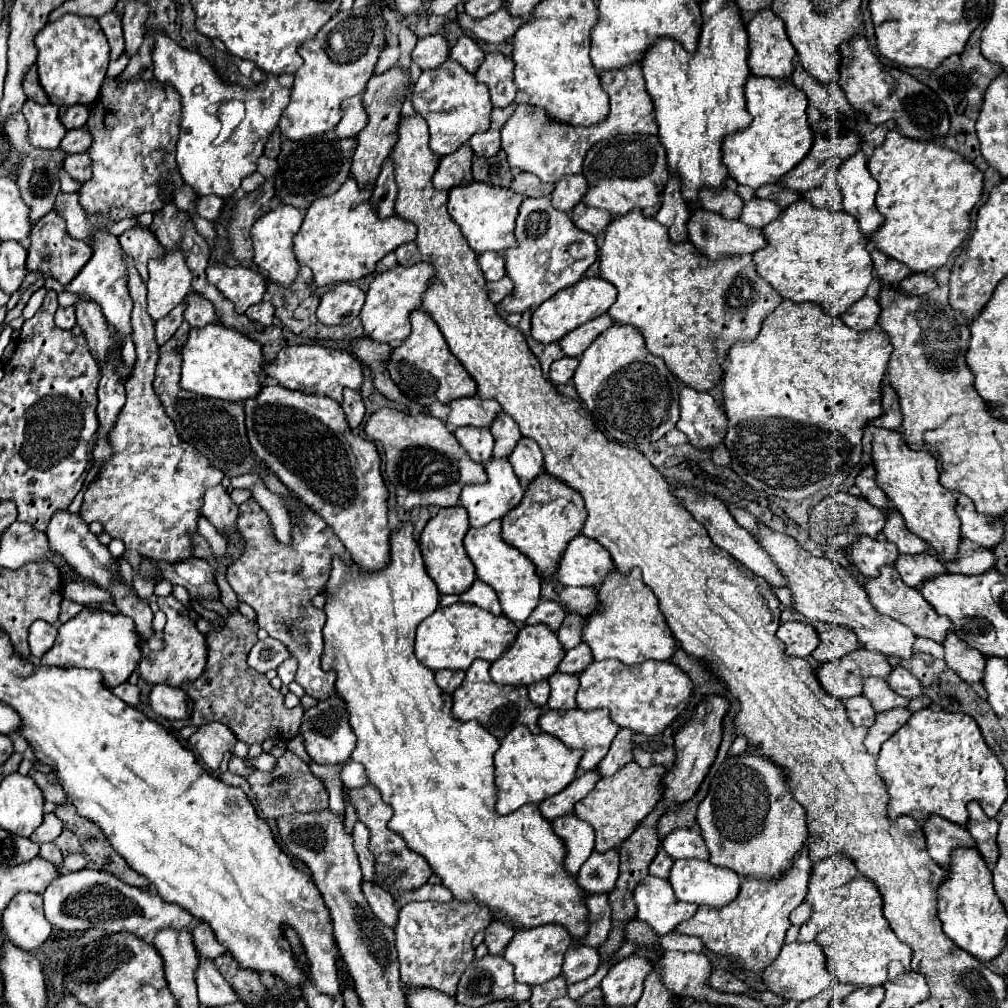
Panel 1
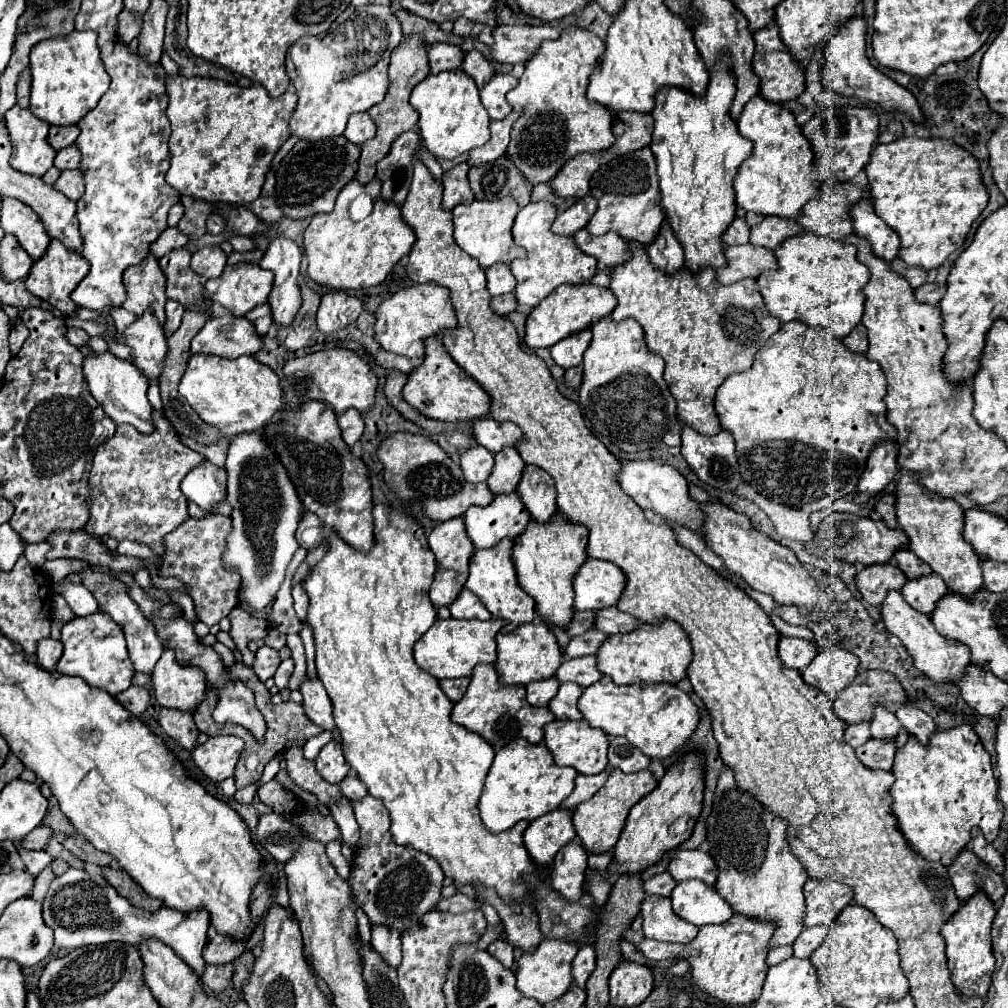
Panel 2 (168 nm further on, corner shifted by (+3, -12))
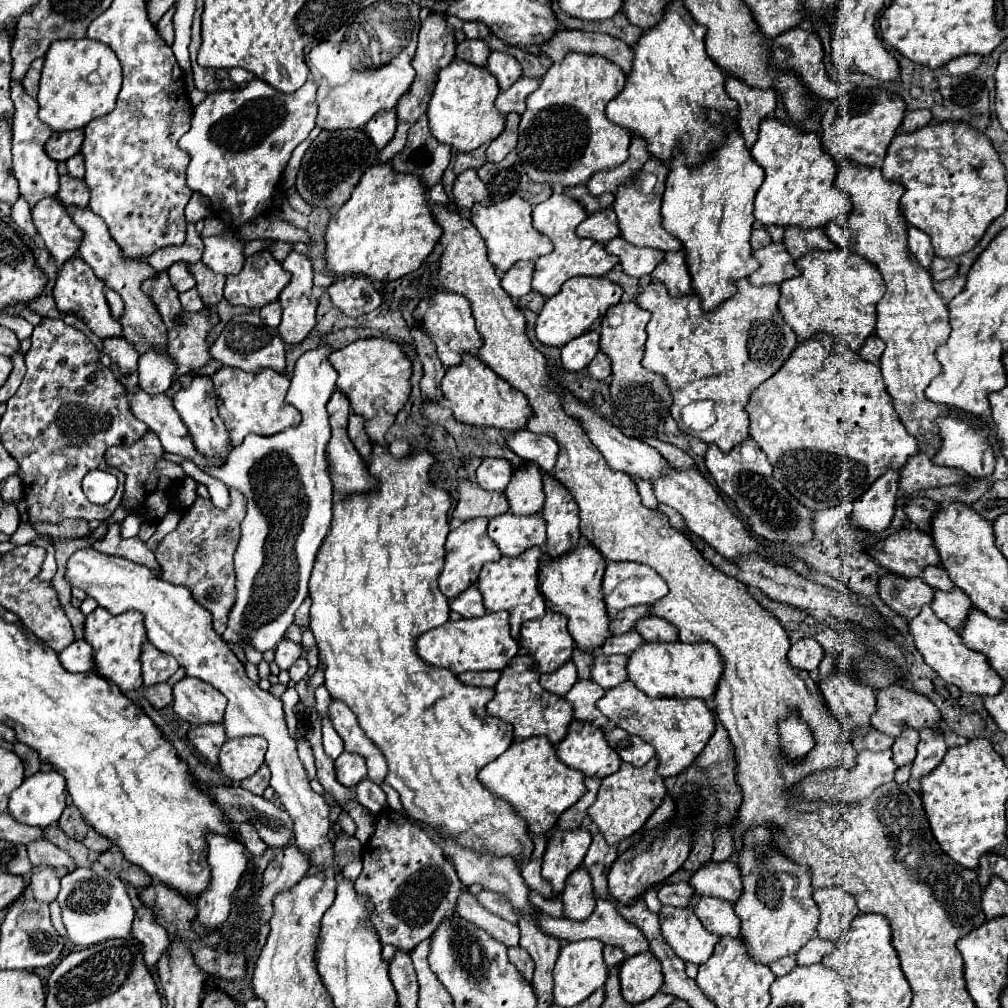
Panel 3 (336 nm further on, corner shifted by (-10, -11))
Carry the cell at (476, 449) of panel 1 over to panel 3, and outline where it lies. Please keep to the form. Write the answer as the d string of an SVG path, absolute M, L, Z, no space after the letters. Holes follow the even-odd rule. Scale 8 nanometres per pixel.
M485 459L477 469L477 483L485 491L503 493L511 481L513 467L507 459Z

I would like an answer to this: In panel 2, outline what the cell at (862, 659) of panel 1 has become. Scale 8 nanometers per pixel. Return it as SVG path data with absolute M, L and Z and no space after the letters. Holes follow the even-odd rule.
M864 670L832 700L832 710L846 724L854 724L870 720L874 704L882 704L890 712L896 712L904 702L906 692L890 672Z

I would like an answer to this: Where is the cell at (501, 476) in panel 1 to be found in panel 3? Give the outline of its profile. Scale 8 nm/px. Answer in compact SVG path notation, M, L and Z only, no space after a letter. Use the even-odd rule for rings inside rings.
M511 513L489 519L489 537L495 541L503 557L519 557L535 545L545 545L545 519L539 515L517 517Z

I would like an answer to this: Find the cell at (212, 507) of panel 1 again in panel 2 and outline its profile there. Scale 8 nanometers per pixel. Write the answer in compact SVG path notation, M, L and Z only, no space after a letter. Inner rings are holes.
M206 460L184 478L180 490L186 500L198 504L206 514L214 514L216 504L226 500L226 472Z

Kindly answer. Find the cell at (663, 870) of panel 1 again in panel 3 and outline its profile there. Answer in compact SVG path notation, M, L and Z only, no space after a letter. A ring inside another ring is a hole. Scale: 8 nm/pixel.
M667 883L659 889L657 897L661 901L663 907L671 905L671 907L687 907L691 895L695 893L695 889L689 883Z

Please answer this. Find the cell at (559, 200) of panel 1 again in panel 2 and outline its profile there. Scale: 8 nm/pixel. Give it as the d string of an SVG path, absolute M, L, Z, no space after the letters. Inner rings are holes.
M594 196L580 198L568 210L564 210L562 214L556 216L556 220L552 224L552 232L562 234L562 236L572 236L574 232L578 232L580 228L584 228L588 224L590 216L594 214L594 208L596 208Z

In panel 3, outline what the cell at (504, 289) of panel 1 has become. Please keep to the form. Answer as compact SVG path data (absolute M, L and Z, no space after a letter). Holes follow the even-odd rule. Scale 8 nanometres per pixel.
M531 291L531 293L527 293L527 295L523 295L523 297L519 299L519 307L521 307L521 309L531 309L531 311L535 311L535 313L541 311L543 303L545 303L545 297L543 297L541 293L537 293L537 291Z

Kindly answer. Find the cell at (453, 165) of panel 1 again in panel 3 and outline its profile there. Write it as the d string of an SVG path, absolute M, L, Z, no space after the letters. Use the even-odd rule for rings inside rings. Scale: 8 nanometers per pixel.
M467 169L457 177L453 185L453 195L455 195L455 203L465 209L471 209L473 203L481 203L489 199L489 191L477 177L475 169Z

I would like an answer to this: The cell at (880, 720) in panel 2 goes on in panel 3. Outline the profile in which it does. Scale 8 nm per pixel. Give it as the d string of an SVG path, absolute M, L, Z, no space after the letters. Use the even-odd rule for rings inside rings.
M903 731L903 735L899 735L899 739L895 739L891 751L893 751L893 761L897 763L897 767L905 767L905 765L913 763L915 755L917 755L917 743L919 743L917 731Z

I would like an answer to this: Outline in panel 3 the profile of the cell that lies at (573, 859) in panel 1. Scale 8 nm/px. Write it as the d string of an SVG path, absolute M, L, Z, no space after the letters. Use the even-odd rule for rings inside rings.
M585 867L573 871L567 879L565 891L561 895L563 915L573 921L585 921L595 911L595 893L591 885L591 877Z

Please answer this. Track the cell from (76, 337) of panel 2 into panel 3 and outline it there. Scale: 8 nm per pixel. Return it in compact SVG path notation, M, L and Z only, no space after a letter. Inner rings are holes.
M123 337L121 339L103 339L103 353L107 353L111 357L111 361L117 365L121 375L131 375L137 371L139 353Z

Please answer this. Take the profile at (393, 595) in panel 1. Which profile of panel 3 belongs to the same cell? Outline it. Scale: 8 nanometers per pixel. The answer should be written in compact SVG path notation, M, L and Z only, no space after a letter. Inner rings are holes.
M373 443L373 453L371 453L371 459L367 463L367 471L369 471L369 475L373 475L377 479L379 485L377 485L375 491L357 493L357 495L351 493L351 495L345 495L345 499L339 499L339 501L333 503L333 523L331 523L331 529L329 529L321 549L319 549L319 555L317 555L317 561L315 561L315 569L313 569L313 575L311 575L311 581L309 581L309 595L311 595L311 625L309 625L309 629L317 639L319 663L325 669L325 687L327 687L327 691L331 693L333 699L339 699L339 701L349 705L349 709L357 715L359 725L365 731L365 735L369 735L369 739L383 751L383 755L385 755L385 759L389 763L389 775L387 775L385 783L391 785L399 793L405 811L413 819L421 821L423 825L439 827L443 833L457 837L457 841L463 843L465 847L475 847L477 851L483 851L483 853L493 851L497 855L509 853L509 855L515 857L517 863L521 863L533 851L533 843L525 833L525 825L527 823L521 819L521 815L517 815L513 811L513 807L509 803L505 803L503 799L495 797L477 777L479 771L487 763L491 763L493 759L497 759L501 753L505 753L509 749L509 745L513 743L513 725L507 723L507 721L501 721L497 717L487 715L485 705L495 695L493 687L471 687L471 685L465 685L449 669L435 669L435 667L425 665L419 659L417 649L415 649L415 641L417 641L417 637L421 633L429 631L431 627L439 627L439 625L447 623L447 619L449 619L449 599L439 591L437 577L439 577L439 573L443 569L443 561L445 561L445 547L443 545L445 545L445 539L447 539L447 533L449 533L447 515L449 515L453 499L451 499L449 491L445 491L443 487L439 487L439 485L435 485L431 481L429 473L431 473L431 469L435 465L437 465L437 457L427 449L411 449L407 457L397 459L387 449L381 449L381 445Z

